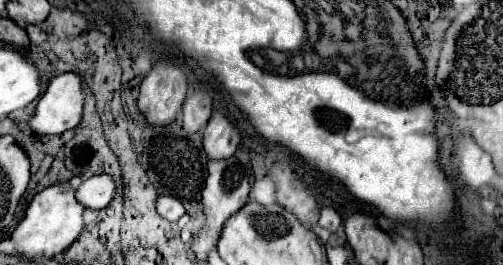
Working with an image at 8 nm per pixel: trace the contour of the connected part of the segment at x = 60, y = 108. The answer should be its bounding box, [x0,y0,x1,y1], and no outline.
[29,72,83,134]

